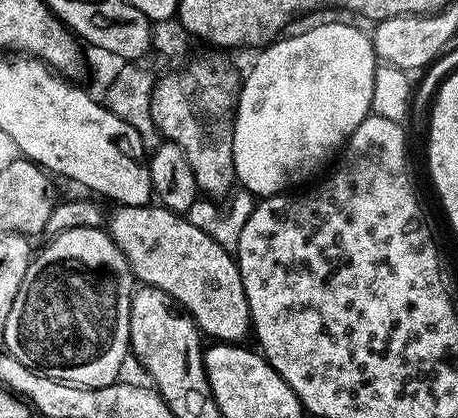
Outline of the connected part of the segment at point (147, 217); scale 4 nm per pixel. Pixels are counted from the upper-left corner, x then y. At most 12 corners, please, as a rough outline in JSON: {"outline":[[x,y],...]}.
{"outline":[[109,214],[142,285],[199,333],[242,343],[250,308],[235,254],[183,214]]}

